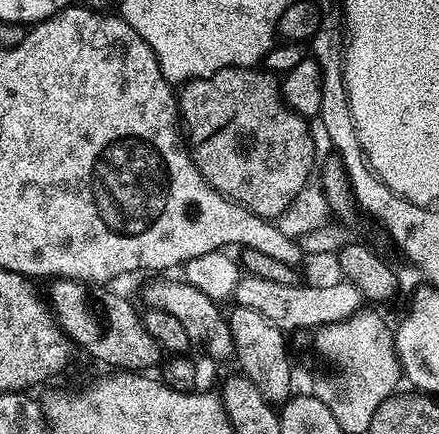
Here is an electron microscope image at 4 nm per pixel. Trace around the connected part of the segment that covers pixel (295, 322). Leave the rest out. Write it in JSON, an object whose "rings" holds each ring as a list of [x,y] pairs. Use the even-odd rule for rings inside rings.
{"rings":[[[243,275],[240,276],[233,297],[238,304],[265,315],[265,319],[277,323],[277,327],[281,327],[284,331],[292,331],[291,329],[311,331],[318,326],[343,321],[364,308],[365,300],[361,291],[347,280],[336,280],[332,285],[306,285],[306,283],[286,285],[273,283],[269,279]]]}

